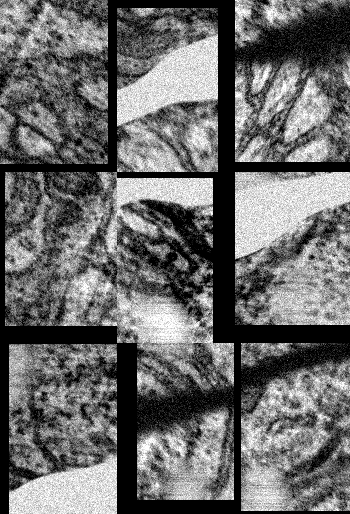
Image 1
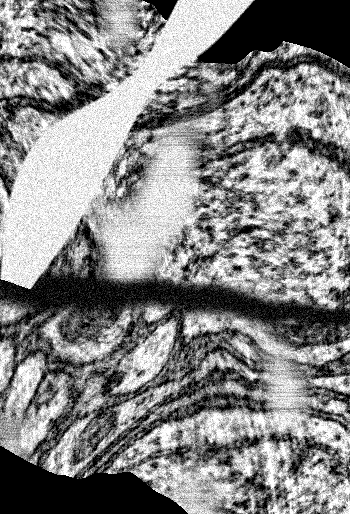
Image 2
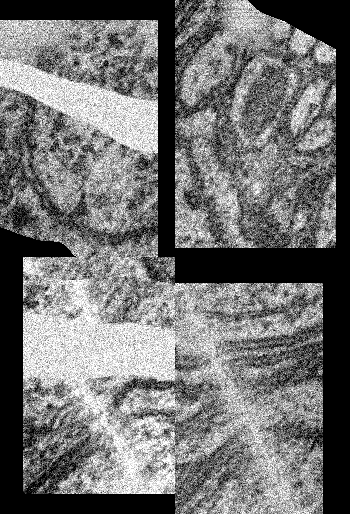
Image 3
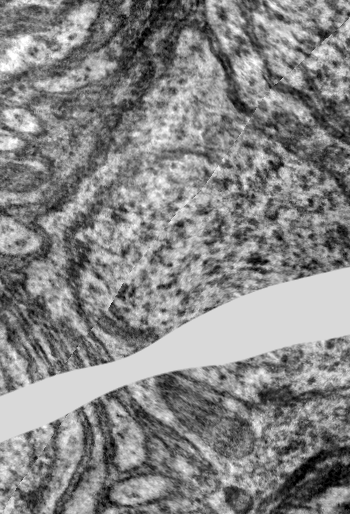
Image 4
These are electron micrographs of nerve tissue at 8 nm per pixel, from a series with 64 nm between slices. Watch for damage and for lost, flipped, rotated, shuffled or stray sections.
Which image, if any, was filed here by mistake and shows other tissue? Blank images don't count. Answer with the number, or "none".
none

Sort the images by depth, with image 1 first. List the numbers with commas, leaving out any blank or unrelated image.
1, 2, 3, 4

